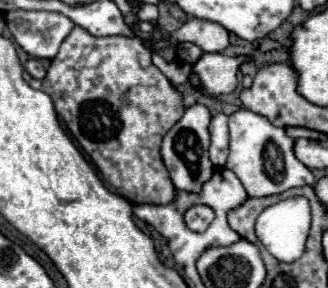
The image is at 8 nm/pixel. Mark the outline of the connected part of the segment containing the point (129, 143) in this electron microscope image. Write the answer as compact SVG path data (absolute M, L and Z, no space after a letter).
M75 27L75 29L69 33L69 37L65 39L63 45L61 45L61 49L59 49L59 53L57 53L57 63L53 63L53 68L47 70L46 77L41 81L41 89L53 99L55 111L57 111L57 115L63 119L63 123L67 125L69 133L73 135L73 139L75 139L75 141L81 145L81 149L93 159L93 163L95 163L95 167L99 169L99 173L103 175L103 179L105 179L109 185L113 185L113 187L117 189L117 193L119 193L121 197L125 197L129 203L135 203L135 205L137 205L137 203L157 203L157 205L169 203L169 201L175 197L175 187L173 187L173 183L171 183L171 179L169 179L169 173L167 173L167 169L165 169L165 165L163 165L159 147L161 147L163 135L181 119L181 115L183 115L183 111L185 111L181 93L179 93L179 91L167 81L167 77L153 65L153 61L151 61L151 51L143 45L141 37L133 37L133 39L121 37L121 35L117 35L117 37L93 37L93 35L89 35L85 29Z

